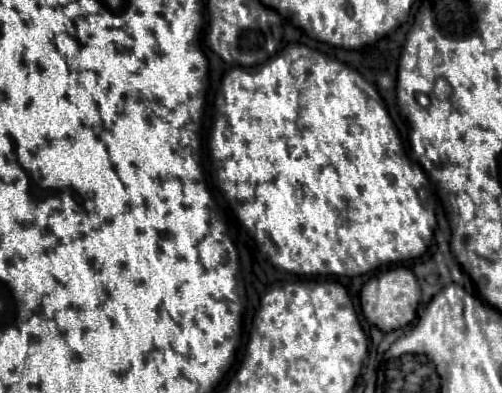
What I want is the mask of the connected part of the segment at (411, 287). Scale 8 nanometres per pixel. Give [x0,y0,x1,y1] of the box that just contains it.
[361,267,421,333]

